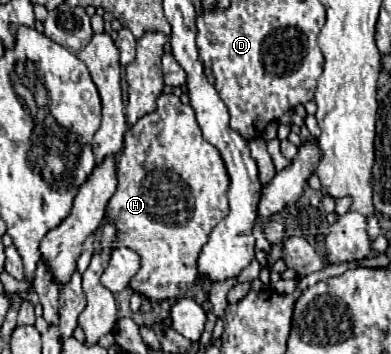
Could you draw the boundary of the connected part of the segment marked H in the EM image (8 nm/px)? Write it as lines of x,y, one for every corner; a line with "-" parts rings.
162,94
158,108
142,116
124,136
124,150
116,164
118,188
108,202
108,218
116,222
118,244
140,256
140,270
130,286
150,300
176,300
196,282
196,258
212,228
228,216
228,172
218,150
204,140
190,104
182,104
174,94

